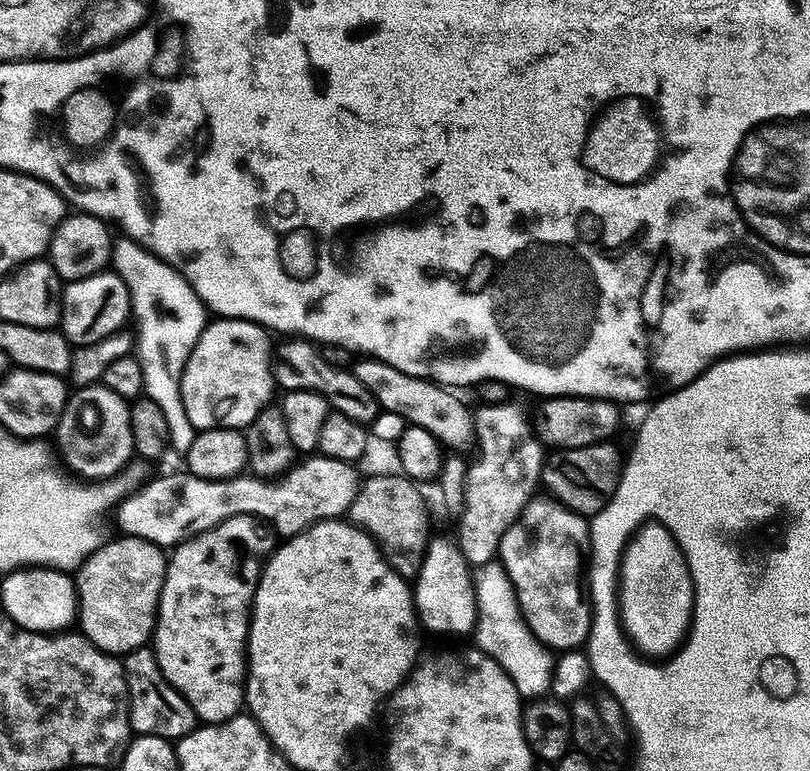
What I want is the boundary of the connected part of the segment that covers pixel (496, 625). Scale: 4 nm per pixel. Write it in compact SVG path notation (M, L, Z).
M499 562L482 564L475 569L476 627L475 647L485 652L516 684L521 697L536 698L549 691L552 683L553 653L530 630L520 613L518 598L504 565Z

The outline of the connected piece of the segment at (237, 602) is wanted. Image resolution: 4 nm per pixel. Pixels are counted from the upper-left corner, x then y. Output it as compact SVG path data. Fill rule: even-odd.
M231 516L220 524L215 524L213 528L207 528L196 536L189 536L188 539L171 549L168 573L164 576L164 585L160 595L160 610L156 617L154 651L162 674L166 674L166 682L170 682L170 686L174 686L174 690L178 690L184 695L186 702L190 702L197 721L204 724L220 724L224 720L229 720L231 716L237 715L241 711L242 705L245 703L246 653L248 650L248 625L252 618L252 599L256 596L256 587L260 581L262 565L274 551L272 536L274 537L273 529L259 516Z

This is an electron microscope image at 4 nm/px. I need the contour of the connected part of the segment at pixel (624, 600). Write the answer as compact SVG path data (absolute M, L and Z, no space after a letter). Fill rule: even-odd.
M653 520L645 521L638 528L644 532L644 540L640 540L640 535L635 532L629 540L634 544L640 544L640 552L644 552L644 556L648 556L648 560L628 560L625 553L621 556L617 581L617 609L621 628L635 651L643 657L658 660L671 657L684 643L688 630L692 627L694 586L684 552L678 546L676 539L670 534L670 530L659 521ZM648 528L656 528L656 532L660 532L660 536L664 536L664 541L648 540L648 536L652 536L652 532L648 532Z

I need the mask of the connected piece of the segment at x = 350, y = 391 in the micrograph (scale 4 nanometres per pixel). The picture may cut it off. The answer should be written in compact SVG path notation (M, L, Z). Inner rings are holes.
M288 338L283 342L285 344L281 348L279 345L274 352L274 379L281 389L317 392L327 398L335 411L346 414L346 418L371 425L372 419L382 411L381 406L352 371L335 368L326 357L320 356L321 349L315 343L303 338Z

